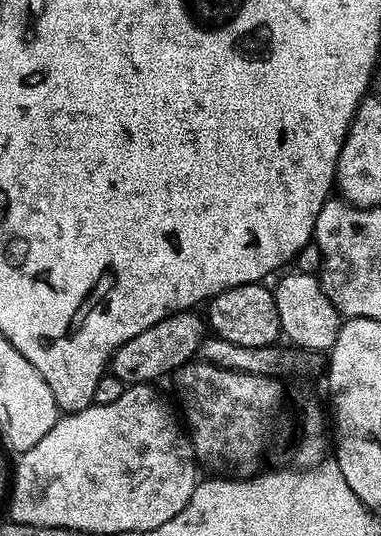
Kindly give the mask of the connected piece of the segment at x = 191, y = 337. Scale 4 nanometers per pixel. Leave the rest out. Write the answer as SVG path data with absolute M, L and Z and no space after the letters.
M198 311L175 312L157 322L157 326L141 330L137 338L129 338L125 346L115 351L109 365L110 375L121 378L125 386L159 382L155 380L161 379L162 376L170 377L182 364L192 363L199 356L199 347L203 345L204 339L205 320Z

